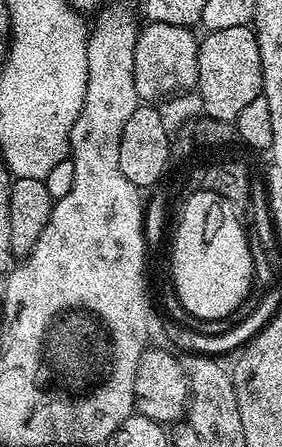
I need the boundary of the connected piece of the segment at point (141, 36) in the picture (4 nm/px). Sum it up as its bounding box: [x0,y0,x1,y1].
[134,22,199,103]

